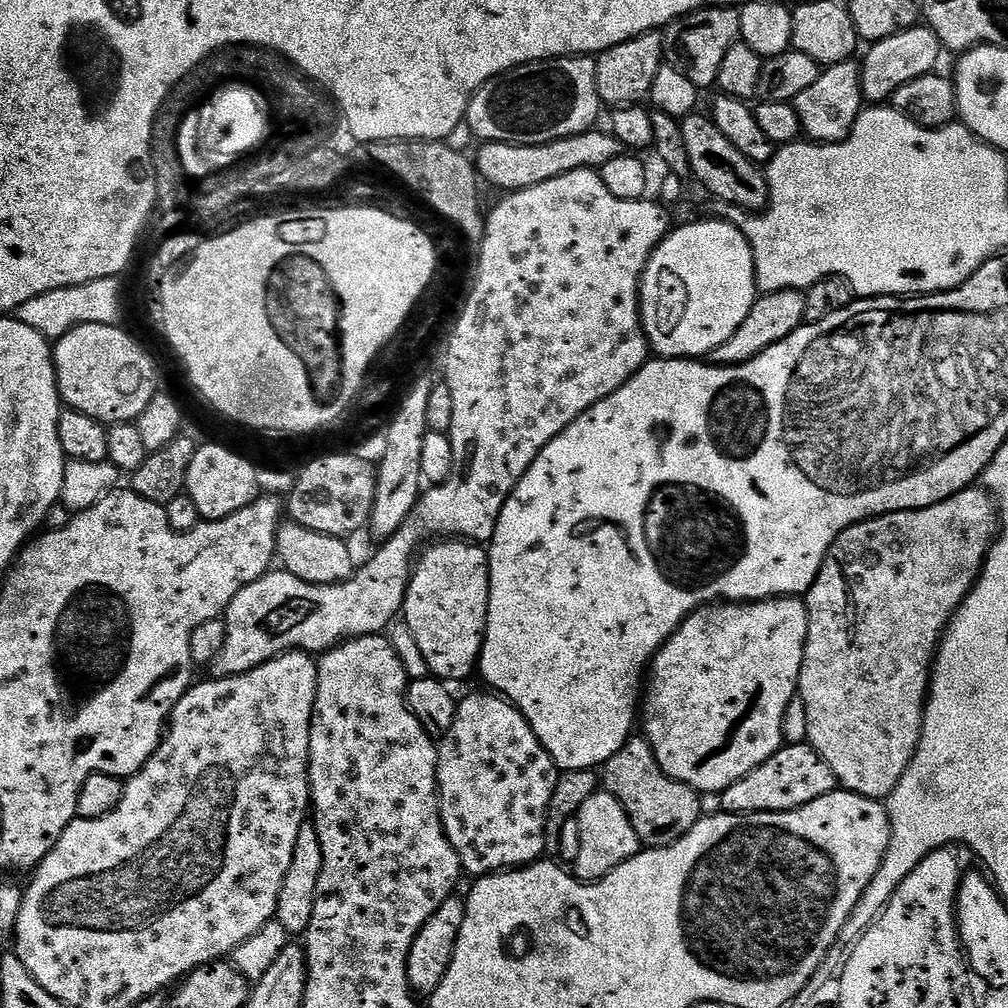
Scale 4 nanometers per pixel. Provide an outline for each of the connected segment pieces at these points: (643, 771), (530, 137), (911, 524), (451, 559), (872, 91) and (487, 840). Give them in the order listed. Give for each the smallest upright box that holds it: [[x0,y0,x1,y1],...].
[[603,738,702,849],[466,56,600,146],[798,486,1000,801],[402,538,488,682],[860,26,942,106],[438,691,558,878]]

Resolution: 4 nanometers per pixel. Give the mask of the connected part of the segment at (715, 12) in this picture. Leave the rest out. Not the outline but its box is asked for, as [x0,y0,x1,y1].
[663,8,740,90]

